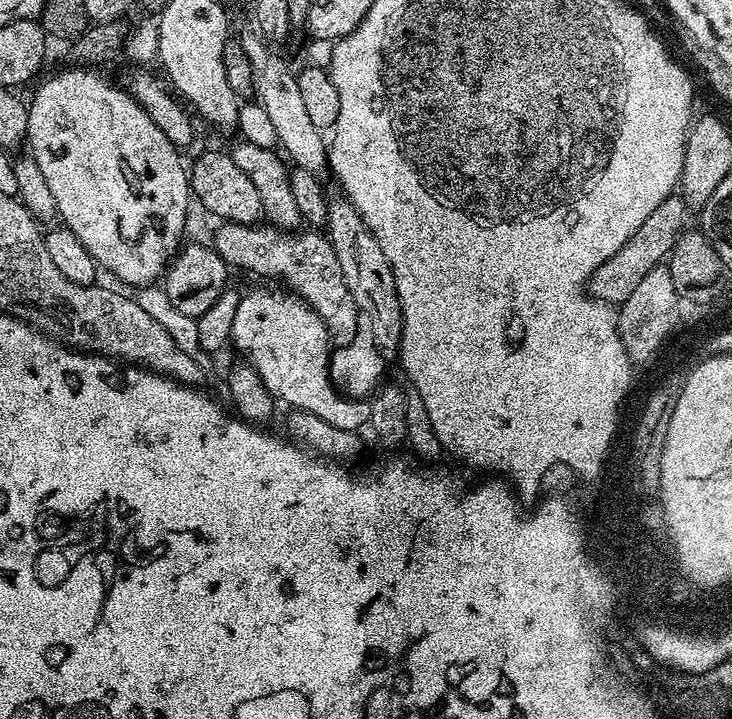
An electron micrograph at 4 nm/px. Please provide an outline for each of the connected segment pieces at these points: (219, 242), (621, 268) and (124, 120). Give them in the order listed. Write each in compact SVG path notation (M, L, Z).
M226 220L216 225L210 244L229 269L245 268L248 272L256 271L260 276L276 276L280 272L283 285L301 296L312 307L314 314L322 318L322 326L326 326L329 341L336 348L345 348L354 342L358 330L354 298L350 298L350 290L346 290L338 254L334 254L334 246L323 231L296 230L286 234L283 229L275 228L268 222L239 224Z
M679 194L668 196L658 206L654 206L650 218L646 218L646 222L642 222L642 226L630 234L628 241L594 270L587 283L587 294L603 304L624 304L626 298L630 298L630 294L638 287L638 282L642 282L650 270L661 267L669 259L676 240L686 228L684 212L686 213L686 205L683 196Z
M68 66L65 72L56 72L49 80L41 79L28 104L26 144L32 147L30 154L38 162L50 194L54 194L56 215L63 227L77 236L103 271L105 268L113 272L122 283L133 284L133 289L139 290L145 285L155 285L163 277L166 265L185 239L189 173L186 164L180 161L181 149L175 148L170 138L154 126L130 93L108 84L100 72L103 71L92 66Z

